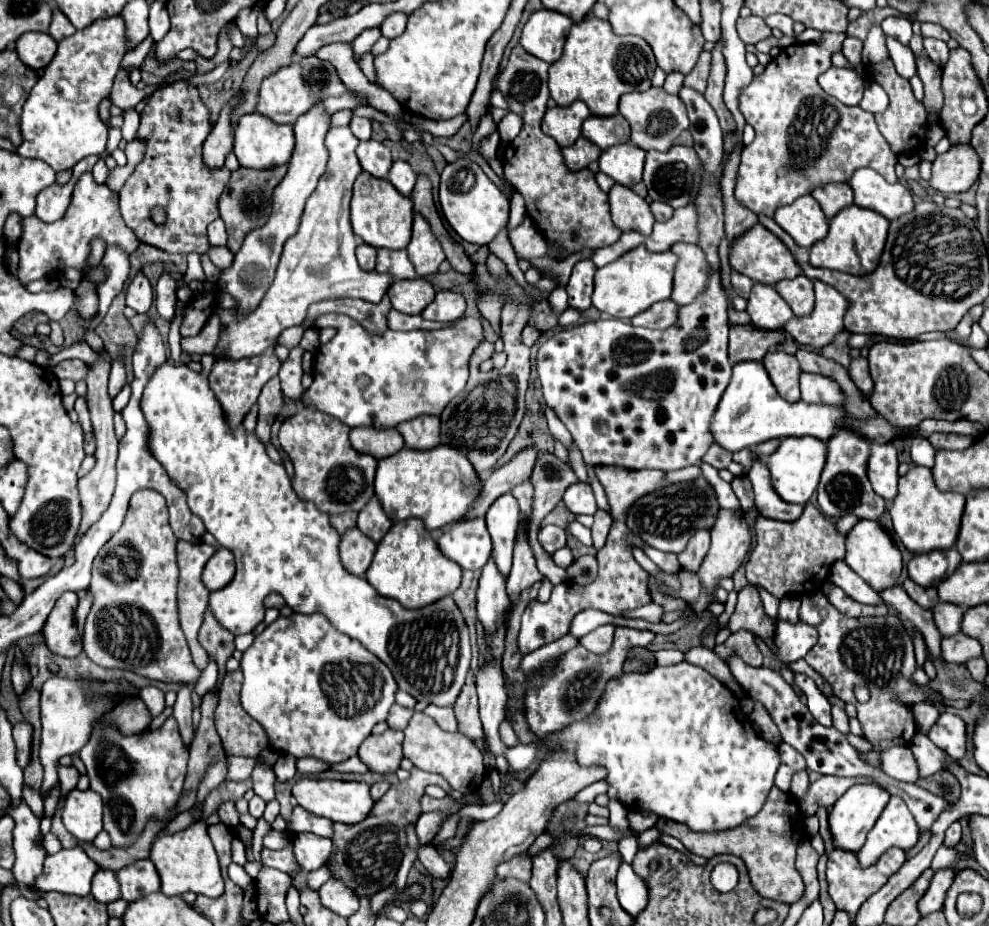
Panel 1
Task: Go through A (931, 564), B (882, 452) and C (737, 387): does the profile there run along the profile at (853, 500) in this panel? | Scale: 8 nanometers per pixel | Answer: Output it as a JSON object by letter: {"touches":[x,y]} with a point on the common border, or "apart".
{"A":"apart","B":{"touches":[869,479]},"C":{"touches":[849,431]}}

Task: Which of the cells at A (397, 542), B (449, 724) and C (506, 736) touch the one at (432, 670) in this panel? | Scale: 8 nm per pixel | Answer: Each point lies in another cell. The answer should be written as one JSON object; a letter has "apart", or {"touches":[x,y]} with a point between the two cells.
{"A":{"touches":[398,600]},"B":{"touches":[440,706]},"C":"apart"}

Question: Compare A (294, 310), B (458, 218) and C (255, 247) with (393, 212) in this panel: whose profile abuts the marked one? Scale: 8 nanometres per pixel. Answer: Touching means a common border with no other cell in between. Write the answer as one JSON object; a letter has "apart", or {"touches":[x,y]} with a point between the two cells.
{"A":{"touches":[350,208]},"B":"apart","C":"apart"}

